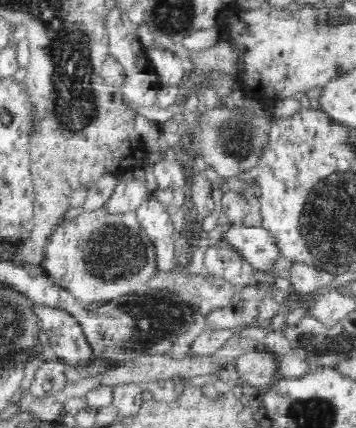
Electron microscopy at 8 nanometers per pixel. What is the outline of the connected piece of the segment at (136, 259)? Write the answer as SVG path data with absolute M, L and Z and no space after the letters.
M90 201L76 220L64 219L55 227L44 247L43 269L86 307L113 300L119 293L135 294L147 289L148 279L157 271L155 246L141 226L137 212L109 211L113 209Z

